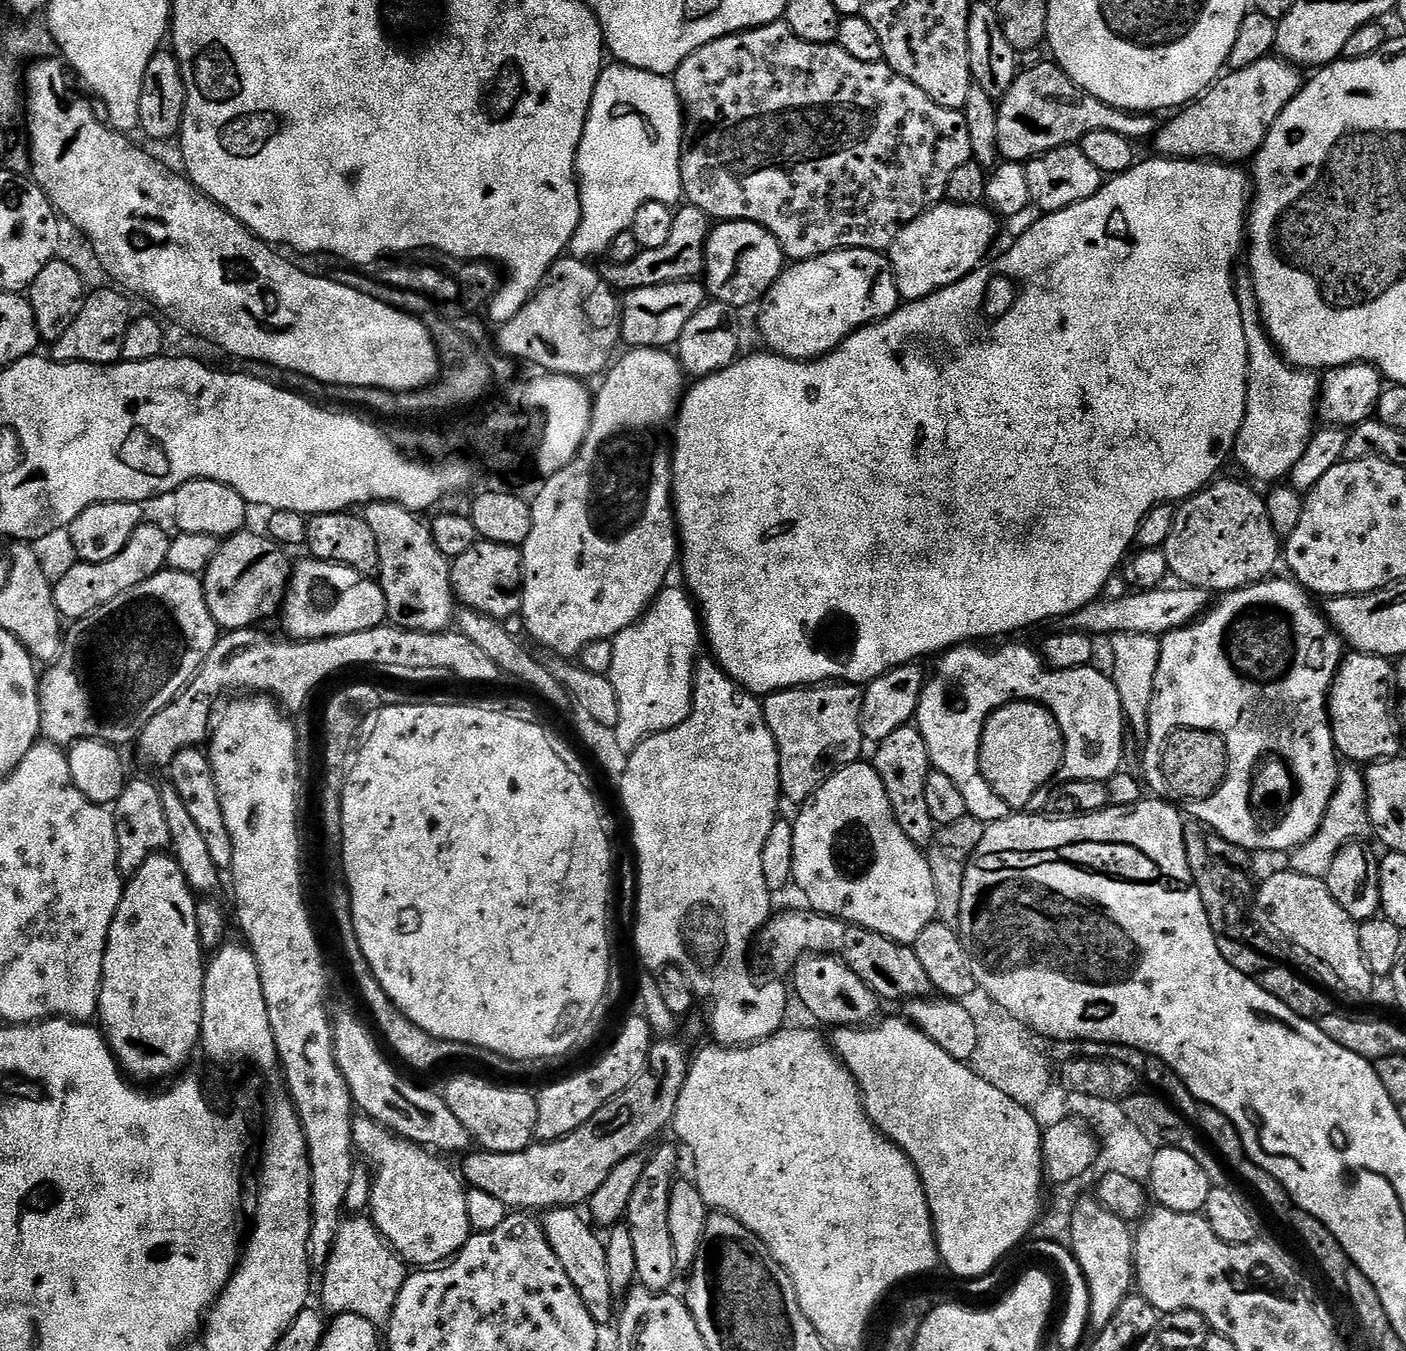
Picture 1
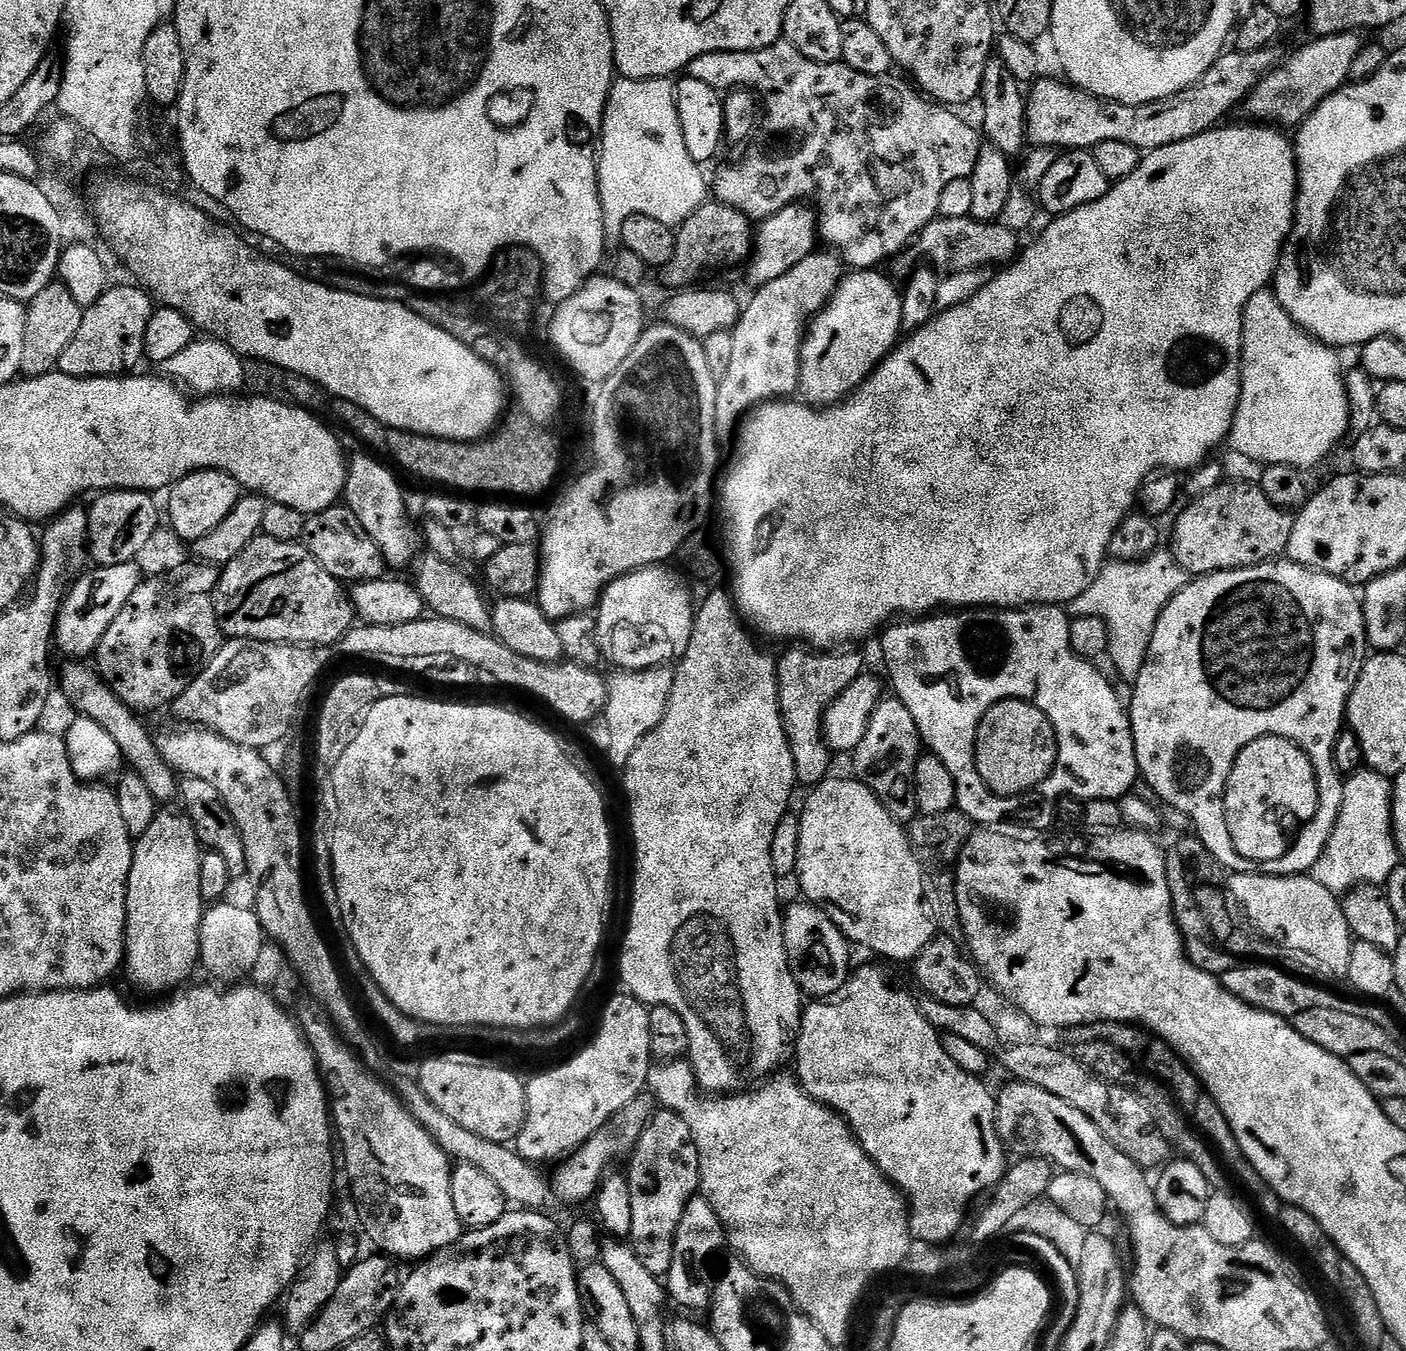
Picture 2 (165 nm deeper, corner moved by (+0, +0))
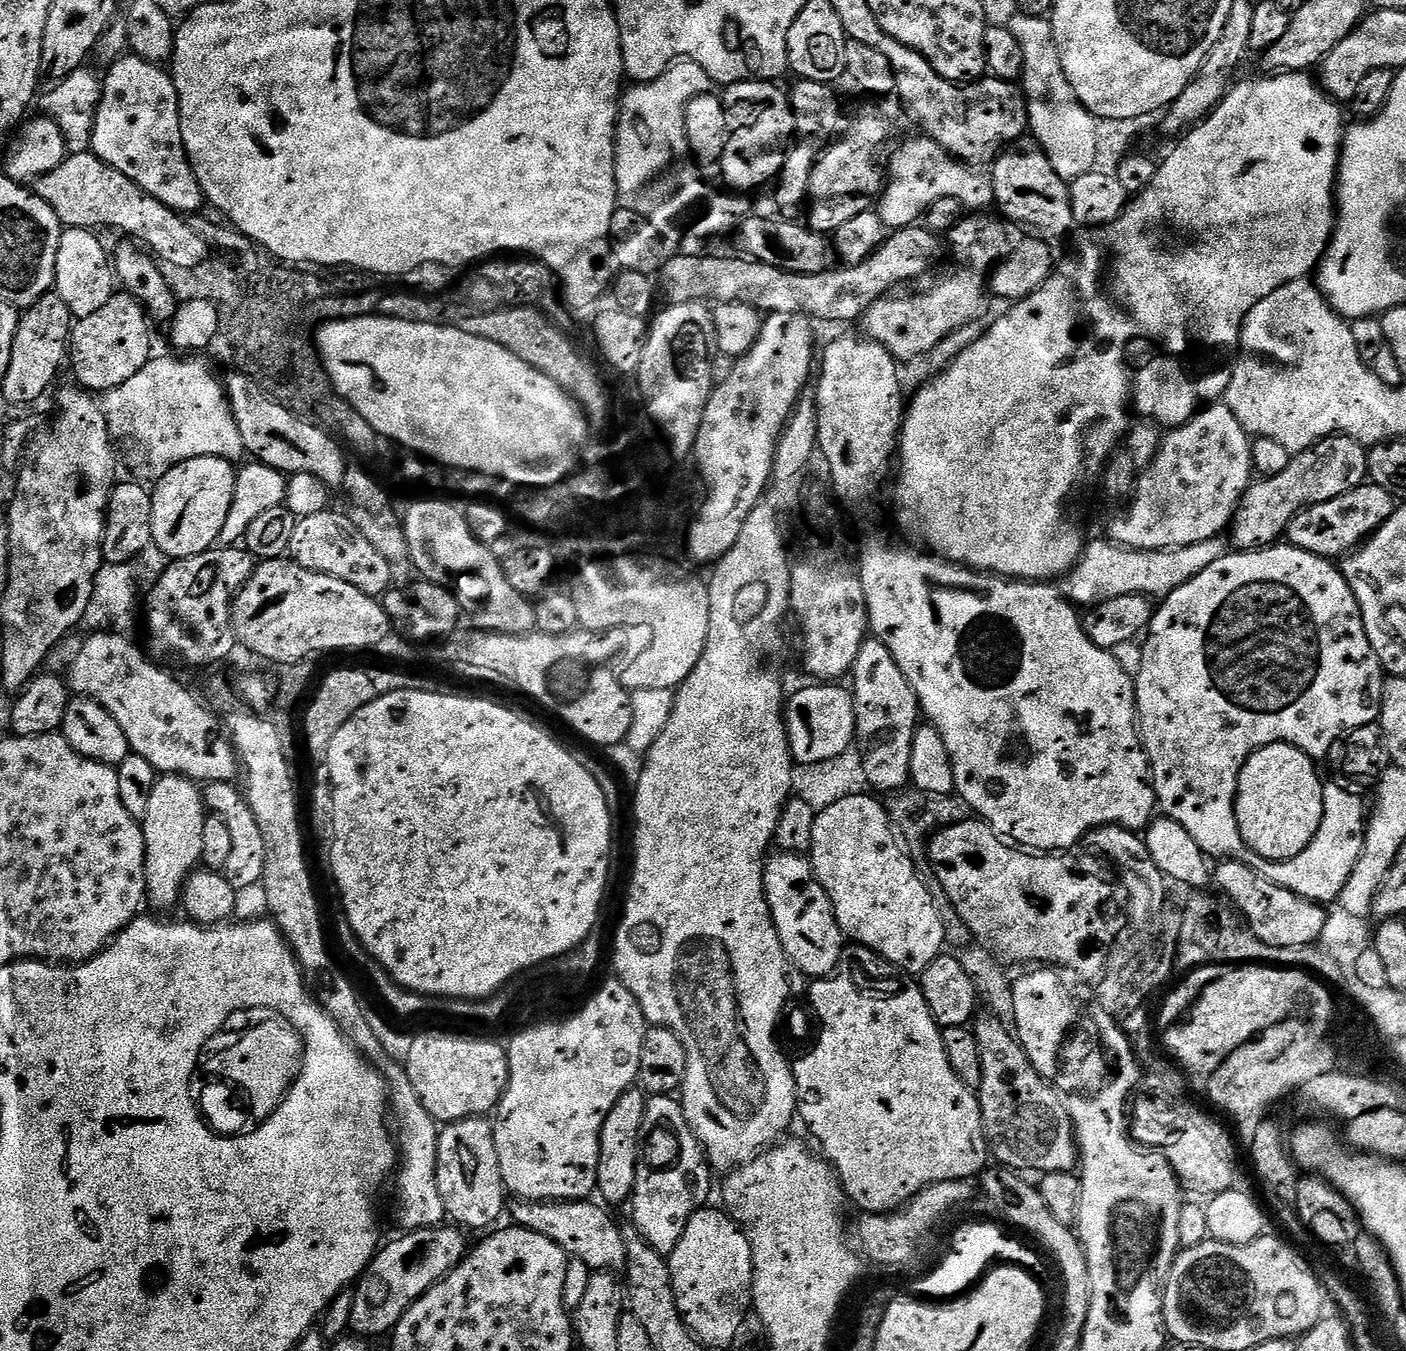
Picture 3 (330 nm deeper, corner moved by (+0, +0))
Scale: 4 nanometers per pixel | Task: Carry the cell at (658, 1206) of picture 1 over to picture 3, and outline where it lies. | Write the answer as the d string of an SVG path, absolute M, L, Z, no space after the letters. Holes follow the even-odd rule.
M672 1094L649 1095L647 1101L640 1131L638 1174L630 1201L630 1224L658 1254L668 1258L678 1246L692 1215L709 1203L714 1172L704 1148L686 1122L683 1103Z

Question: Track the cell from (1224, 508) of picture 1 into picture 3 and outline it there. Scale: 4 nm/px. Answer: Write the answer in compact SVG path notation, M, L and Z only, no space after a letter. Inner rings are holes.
M1327 436L1325 440L1318 441L1315 446L1306 451L1295 453L1290 466L1286 466L1282 474L1260 478L1249 484L1244 497L1236 507L1236 512L1232 515L1231 547L1236 550L1255 550L1275 545L1287 533L1288 523L1308 505L1330 502L1330 498L1338 498L1354 490L1359 484L1365 483L1368 480L1368 453L1369 449L1365 445L1351 440L1348 436Z

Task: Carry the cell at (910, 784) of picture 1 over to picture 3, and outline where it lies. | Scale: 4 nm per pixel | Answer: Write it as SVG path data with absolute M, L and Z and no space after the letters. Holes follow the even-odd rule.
M868 638L862 650L858 650L858 658L850 673L851 680L856 715L854 744L861 756L868 788L883 794L907 789L910 784L910 746L914 746L914 734L921 723L922 713L910 682L906 682L906 674L898 670L894 656L880 640Z

